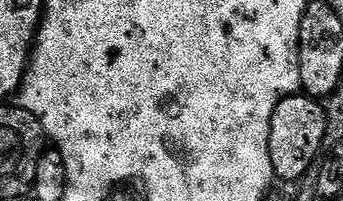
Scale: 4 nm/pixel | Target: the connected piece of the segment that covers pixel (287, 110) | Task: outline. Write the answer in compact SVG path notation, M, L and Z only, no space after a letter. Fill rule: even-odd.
M298 92L282 100L271 116L269 133L269 155L274 175L280 181L282 178L285 182L297 182L309 169L310 173L315 163L322 157L326 132L327 116L324 105L318 99Z

